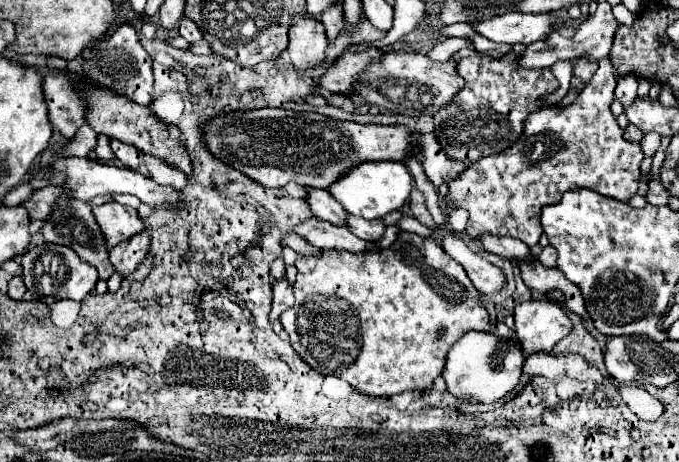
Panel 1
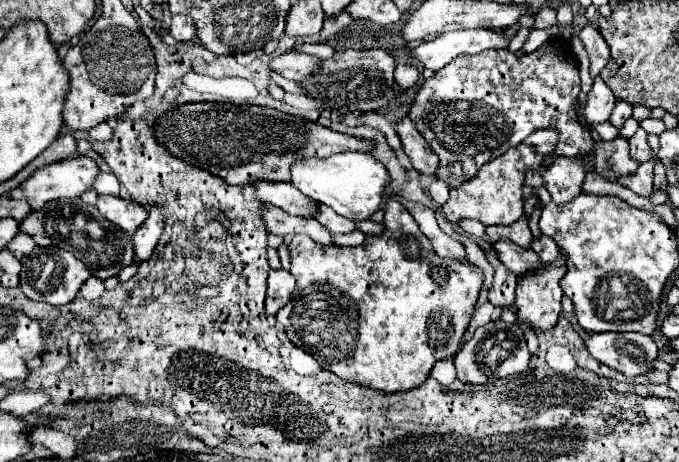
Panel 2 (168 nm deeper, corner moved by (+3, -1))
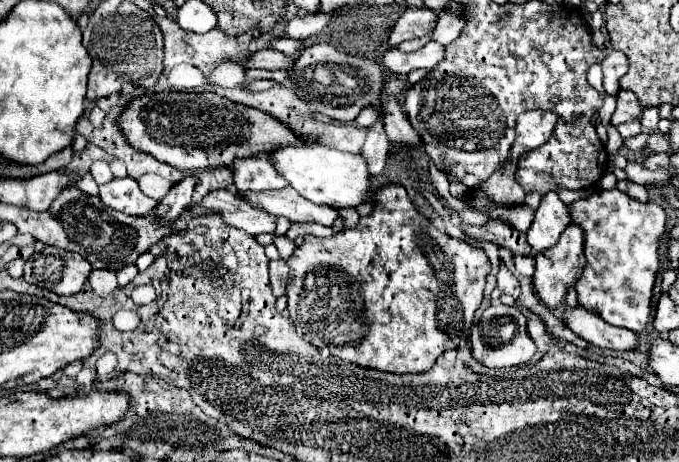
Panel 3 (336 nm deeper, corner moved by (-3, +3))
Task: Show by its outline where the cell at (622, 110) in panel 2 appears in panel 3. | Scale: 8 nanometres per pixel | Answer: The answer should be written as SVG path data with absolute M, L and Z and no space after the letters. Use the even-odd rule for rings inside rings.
M632 120L632 122L626 122L626 124L618 124L616 128L618 128L618 132L620 132L620 136L622 136L622 138L636 136L636 134L640 134L640 132L642 132L642 124L640 124L638 120Z

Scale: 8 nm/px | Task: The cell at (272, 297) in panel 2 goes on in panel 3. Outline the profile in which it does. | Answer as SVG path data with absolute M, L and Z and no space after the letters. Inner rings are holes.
M284 260L272 262L272 274L270 274L270 286L272 286L272 294L278 298L286 292L286 282L288 282L288 266Z

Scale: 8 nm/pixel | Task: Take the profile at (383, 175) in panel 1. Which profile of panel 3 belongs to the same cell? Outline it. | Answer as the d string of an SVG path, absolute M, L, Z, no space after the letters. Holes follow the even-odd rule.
M310 144L310 146L284 146L280 150L274 150L270 154L270 162L286 178L286 182L304 198L308 198L314 204L328 204L346 208L356 208L362 204L364 196L368 194L368 168L360 154L348 154L338 152L332 148L326 148L322 144Z

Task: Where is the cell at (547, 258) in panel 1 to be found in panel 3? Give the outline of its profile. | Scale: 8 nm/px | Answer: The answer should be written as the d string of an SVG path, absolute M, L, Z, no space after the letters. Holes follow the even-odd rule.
M546 194L540 202L540 208L536 210L530 230L526 232L528 244L534 248L534 252L546 250L558 242L562 230L566 230L570 224L570 212L558 194Z

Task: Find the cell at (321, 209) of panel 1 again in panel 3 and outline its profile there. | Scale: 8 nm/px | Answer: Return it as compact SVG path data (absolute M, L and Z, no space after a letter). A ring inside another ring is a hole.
M236 158L232 162L234 186L242 192L262 192L262 190L280 190L288 182L276 172L276 168L264 158Z

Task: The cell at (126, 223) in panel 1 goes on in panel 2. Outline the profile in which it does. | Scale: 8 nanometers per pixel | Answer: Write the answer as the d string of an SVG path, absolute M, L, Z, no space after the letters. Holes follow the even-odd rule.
M98 196L96 204L98 212L108 218L114 226L120 226L128 236L132 236L148 218L148 212L144 206L136 204L130 198L114 198L114 196Z

